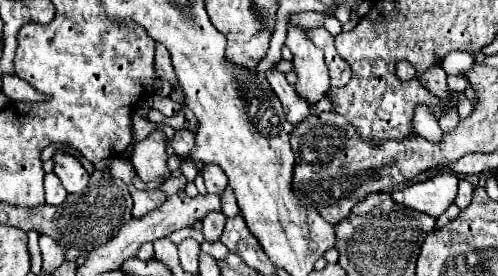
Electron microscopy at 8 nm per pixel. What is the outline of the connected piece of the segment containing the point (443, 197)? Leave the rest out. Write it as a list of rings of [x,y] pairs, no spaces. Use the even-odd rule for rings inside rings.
[[[446,172],[446,174],[436,174],[426,182],[402,188],[394,192],[392,198],[402,206],[438,218],[444,210],[448,210],[450,204],[454,204],[456,194],[458,194],[458,176]]]

